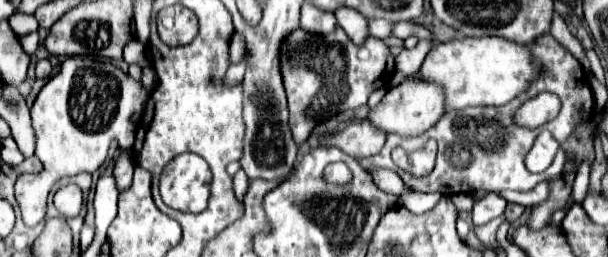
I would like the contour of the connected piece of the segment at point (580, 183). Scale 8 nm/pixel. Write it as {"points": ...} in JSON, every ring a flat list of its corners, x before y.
{"points":[[580,164,576,180,574,180,574,188,572,188,572,202,574,204,582,204,586,194,588,194,588,176,590,176,590,164]]}

